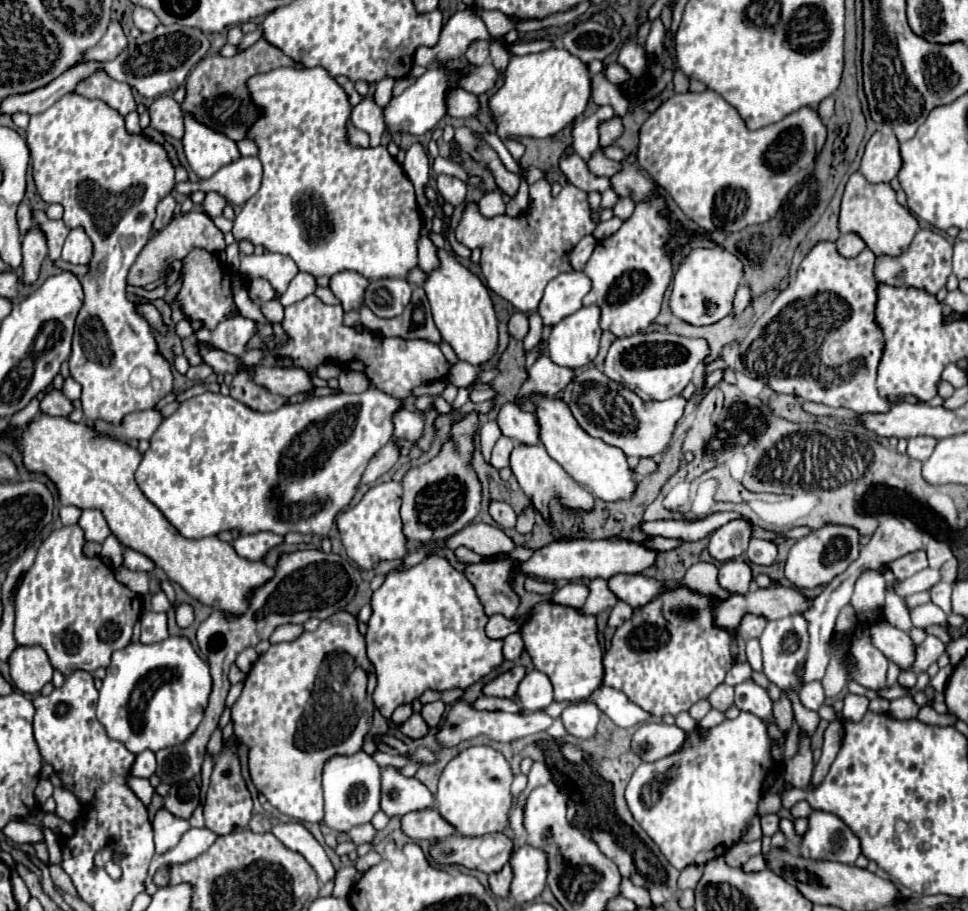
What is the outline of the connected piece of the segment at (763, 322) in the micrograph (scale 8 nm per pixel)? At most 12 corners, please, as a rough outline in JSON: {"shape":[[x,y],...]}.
{"shape":[[821,241],[739,345],[777,393],[885,413],[875,261]]}

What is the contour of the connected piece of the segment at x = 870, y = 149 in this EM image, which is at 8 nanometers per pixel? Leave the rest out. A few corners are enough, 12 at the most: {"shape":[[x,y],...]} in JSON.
{"shape":[[879,131],[865,145],[861,173],[889,183],[901,169],[899,141]]}

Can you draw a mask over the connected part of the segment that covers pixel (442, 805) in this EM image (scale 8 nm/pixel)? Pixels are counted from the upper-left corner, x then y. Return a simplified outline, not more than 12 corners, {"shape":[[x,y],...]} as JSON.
{"shape":[[489,745],[445,767],[437,811],[461,835],[503,833],[509,761]]}

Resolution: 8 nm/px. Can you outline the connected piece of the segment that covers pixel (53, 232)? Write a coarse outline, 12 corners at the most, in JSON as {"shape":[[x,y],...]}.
{"shape":[[33,211],[33,223],[47,239],[49,259],[61,257],[69,229],[61,219],[49,219],[45,211]]}

